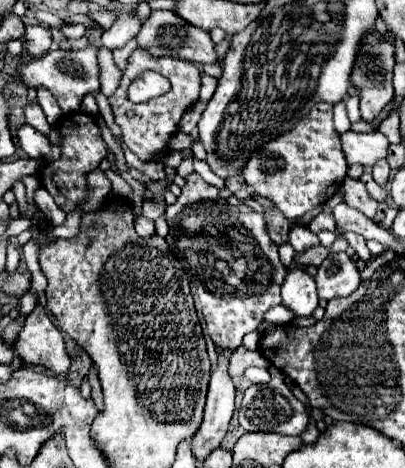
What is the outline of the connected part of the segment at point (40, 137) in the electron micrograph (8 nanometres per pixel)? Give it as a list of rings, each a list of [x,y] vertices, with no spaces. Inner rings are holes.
[[[22,124],[18,128],[16,136],[18,136],[20,148],[34,160],[40,160],[50,152],[50,140],[44,134],[40,134],[38,130],[34,130],[30,124]]]

